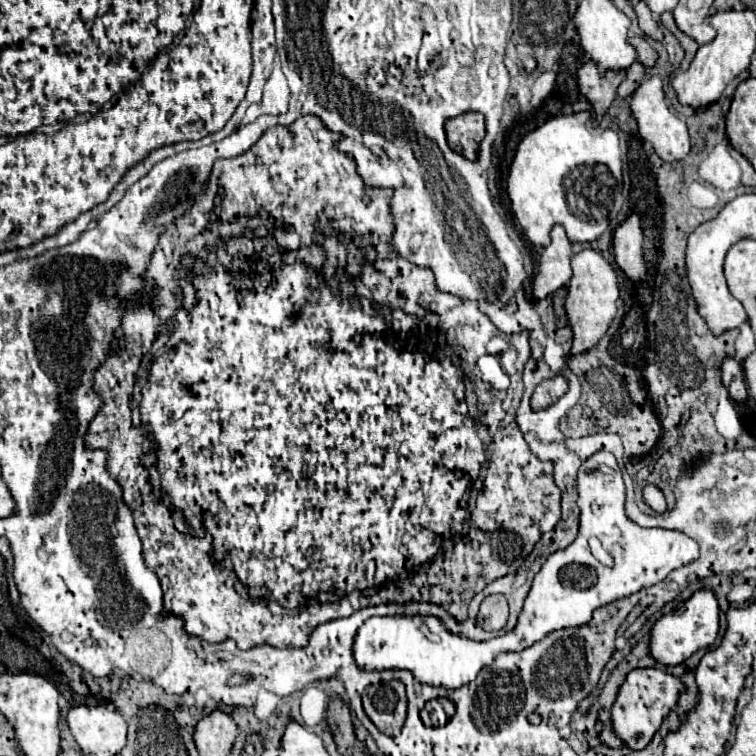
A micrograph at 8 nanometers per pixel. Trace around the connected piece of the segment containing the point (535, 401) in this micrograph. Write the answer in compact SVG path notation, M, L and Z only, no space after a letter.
M557 375L553 379L545 379L533 391L533 395L531 395L531 407L533 409L545 409L545 407L553 405L565 391L567 391L567 381L561 375Z

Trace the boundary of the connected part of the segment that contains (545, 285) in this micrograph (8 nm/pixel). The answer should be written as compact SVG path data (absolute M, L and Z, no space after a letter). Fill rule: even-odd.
M561 225L551 229L551 245L543 249L533 279L533 295L545 299L571 279L571 241Z

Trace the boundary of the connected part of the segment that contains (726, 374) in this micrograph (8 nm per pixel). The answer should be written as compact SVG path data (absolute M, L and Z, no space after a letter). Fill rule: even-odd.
M733 357L723 359L721 379L723 379L723 385L727 387L731 399L735 399L735 401L745 401L747 399L747 387L745 387L745 379L743 379L743 367L741 367L739 361L735 361Z

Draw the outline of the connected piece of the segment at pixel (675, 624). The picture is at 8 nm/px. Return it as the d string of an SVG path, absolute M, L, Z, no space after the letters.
M695 591L683 605L675 611L663 615L655 621L649 633L649 651L657 663L663 665L679 665L687 661L697 649L713 645L717 639L717 623L719 623L719 607L713 591Z

